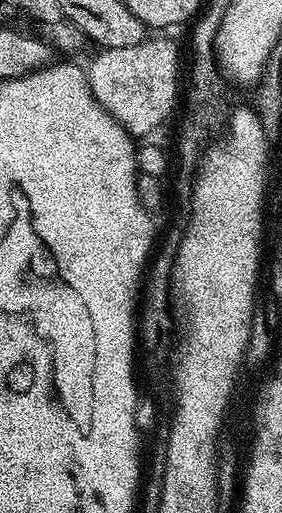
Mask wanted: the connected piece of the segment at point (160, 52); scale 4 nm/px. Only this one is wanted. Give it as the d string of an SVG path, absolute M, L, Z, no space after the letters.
M147 38L124 50L103 48L88 67L90 89L104 110L131 137L154 132L174 112L178 100L178 48L170 40Z

